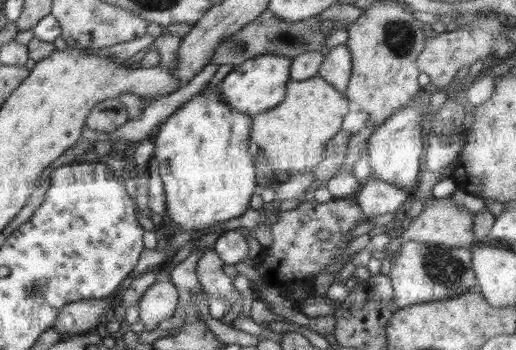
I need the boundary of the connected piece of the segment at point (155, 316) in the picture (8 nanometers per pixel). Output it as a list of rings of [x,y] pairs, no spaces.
[[[155,282],[136,303],[139,309],[139,319],[147,331],[159,326],[165,326],[176,316],[181,297],[173,282]]]

